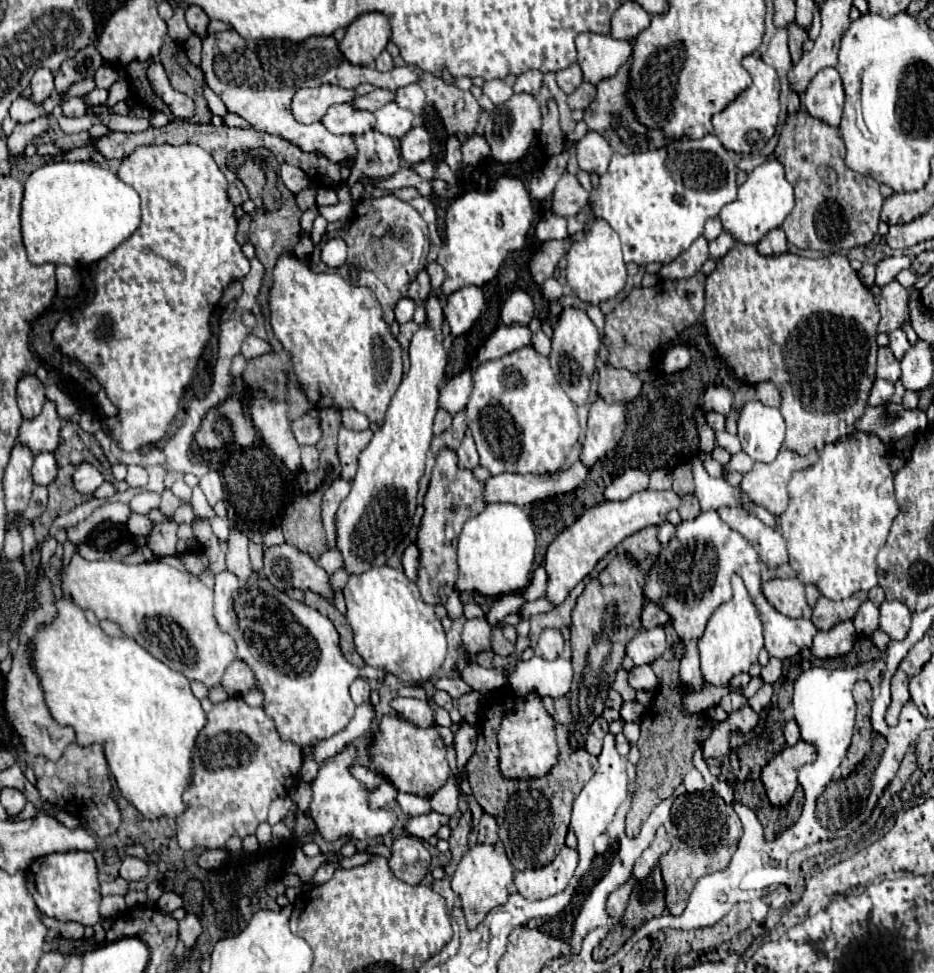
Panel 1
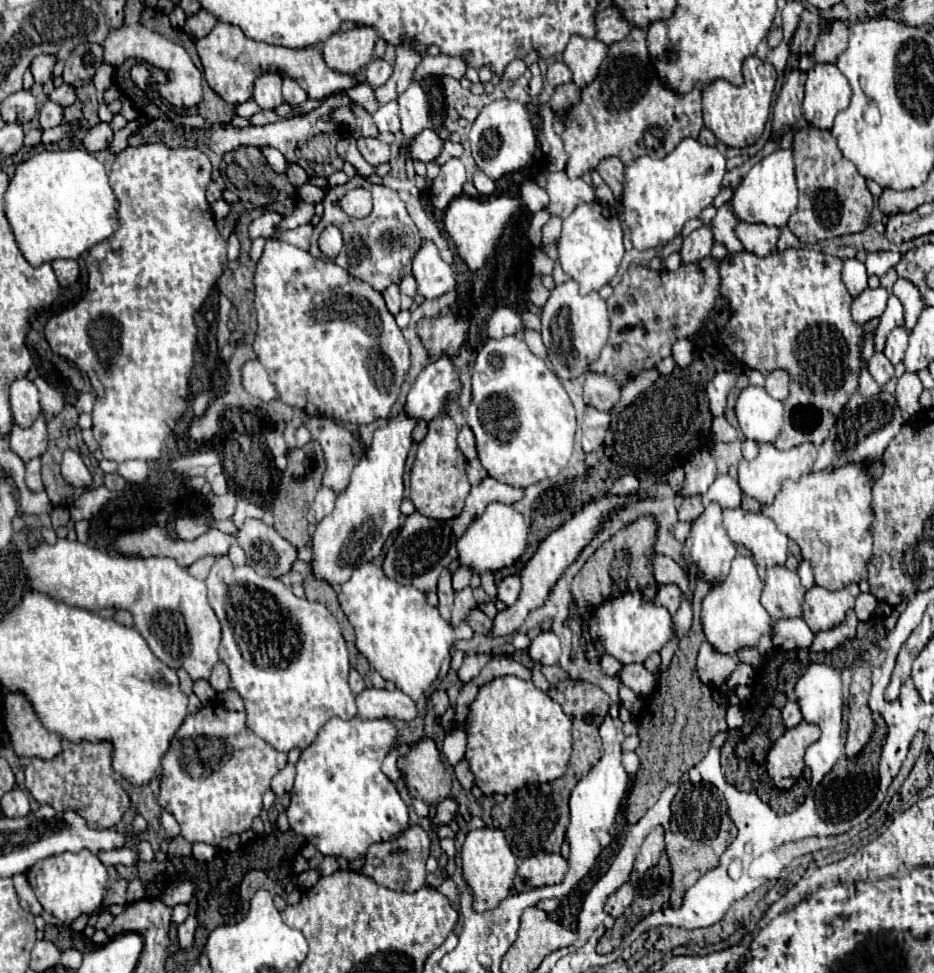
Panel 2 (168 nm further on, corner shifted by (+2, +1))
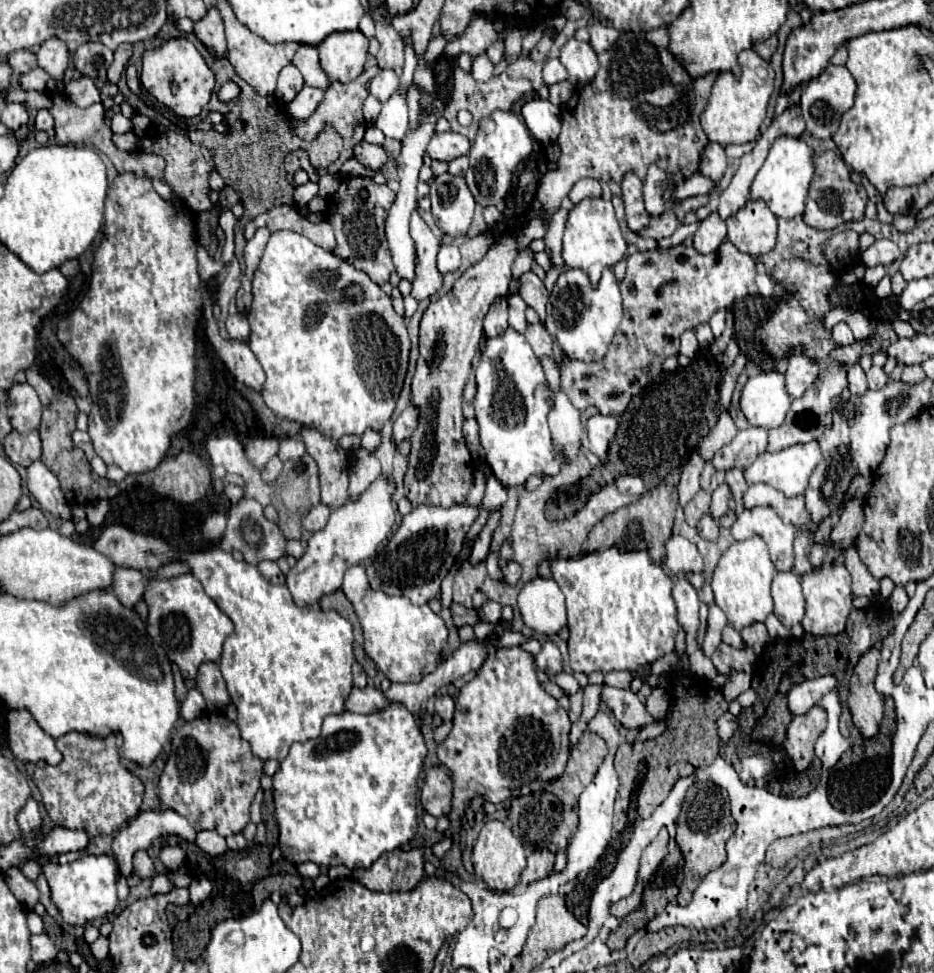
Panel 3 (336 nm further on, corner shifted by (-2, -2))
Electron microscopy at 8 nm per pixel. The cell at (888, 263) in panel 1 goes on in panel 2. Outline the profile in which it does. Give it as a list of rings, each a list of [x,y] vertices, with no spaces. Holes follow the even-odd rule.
[[[877,251],[877,253],[867,253],[867,275],[877,275],[883,277],[891,267],[895,267],[901,259],[899,251]]]

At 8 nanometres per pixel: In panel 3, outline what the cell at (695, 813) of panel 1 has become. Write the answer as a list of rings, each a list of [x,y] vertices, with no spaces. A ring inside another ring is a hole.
[[[695,782],[685,796],[683,810],[677,818],[677,844],[685,856],[685,880],[679,890],[677,902],[681,906],[691,902],[691,896],[699,882],[725,862],[725,842],[735,832],[735,820],[729,812],[729,796],[713,782]]]

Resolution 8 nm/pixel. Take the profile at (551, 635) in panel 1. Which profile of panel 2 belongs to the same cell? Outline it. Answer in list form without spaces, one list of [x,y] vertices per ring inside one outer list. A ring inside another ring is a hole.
[[[545,631],[545,633],[539,633],[531,641],[527,651],[529,651],[529,657],[539,661],[541,665],[557,665],[559,655],[561,655],[561,643],[555,633]]]

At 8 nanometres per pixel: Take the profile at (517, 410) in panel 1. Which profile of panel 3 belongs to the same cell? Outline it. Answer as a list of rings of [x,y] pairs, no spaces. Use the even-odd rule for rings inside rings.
[[[507,328],[497,338],[485,342],[477,366],[475,418],[481,428],[481,446],[485,448],[487,464],[503,486],[525,484],[533,474],[553,476],[563,468],[563,460],[555,454],[547,426],[553,398],[541,362],[523,334]]]

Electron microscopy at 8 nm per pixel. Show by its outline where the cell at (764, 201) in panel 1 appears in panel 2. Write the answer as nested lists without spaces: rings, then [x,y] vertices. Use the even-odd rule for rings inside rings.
[[[777,149],[775,153],[763,157],[751,171],[743,177],[735,195],[731,199],[731,211],[735,217],[745,223],[765,223],[783,227],[787,219],[797,209],[797,183],[795,183],[795,167],[793,167],[793,151],[791,149]]]

